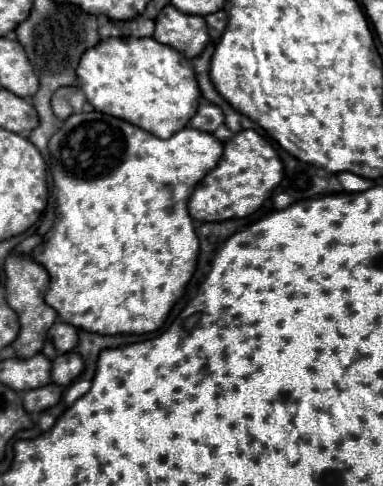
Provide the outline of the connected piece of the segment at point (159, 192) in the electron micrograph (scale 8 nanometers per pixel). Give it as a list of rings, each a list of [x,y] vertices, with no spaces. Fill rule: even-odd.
[[[93,110],[89,114],[83,114],[83,112],[71,114],[65,120],[65,124],[51,136],[49,154],[51,154],[51,174],[53,174],[53,182],[57,186],[57,218],[55,218],[51,230],[43,236],[43,242],[39,246],[35,246],[31,252],[33,260],[43,264],[51,276],[51,286],[45,294],[45,302],[57,310],[57,314],[63,322],[69,322],[69,324],[89,330],[89,332],[97,332],[97,334],[149,334],[149,332],[155,332],[157,328],[161,328],[169,310],[181,298],[189,278],[193,276],[193,270],[197,264],[197,254],[199,254],[199,238],[195,234],[193,218],[187,212],[187,202],[189,202],[189,196],[191,196],[193,188],[197,186],[197,182],[201,182],[201,178],[205,178],[205,174],[209,170],[213,170],[213,166],[217,166],[217,162],[223,154],[223,144],[213,134],[193,130],[193,128],[183,128],[177,134],[173,134],[171,138],[161,140],[125,120],[119,120],[119,118],[113,118],[113,116]]]

